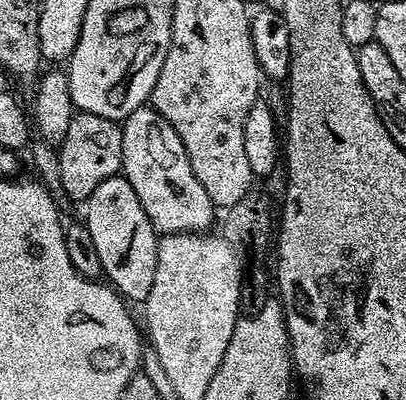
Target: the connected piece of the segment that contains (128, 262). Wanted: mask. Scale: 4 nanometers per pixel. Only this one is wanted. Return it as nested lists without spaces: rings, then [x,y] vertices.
[[[121,174],[113,175],[92,189],[92,193],[84,200],[84,207],[84,222],[88,233],[92,233],[92,245],[96,245],[102,274],[109,286],[131,304],[145,304],[156,273],[160,235],[155,231],[152,221],[148,221],[148,213],[144,213],[144,205],[140,205],[136,189],[132,189],[132,185],[128,185]]]

